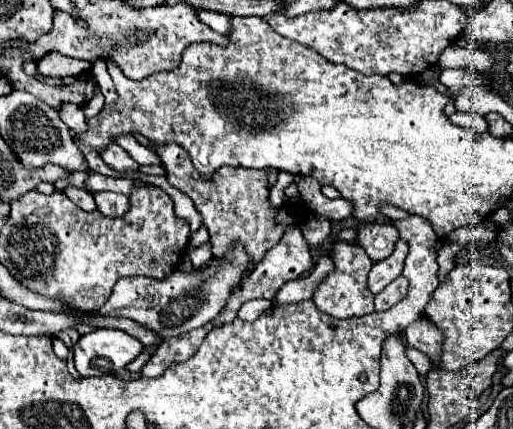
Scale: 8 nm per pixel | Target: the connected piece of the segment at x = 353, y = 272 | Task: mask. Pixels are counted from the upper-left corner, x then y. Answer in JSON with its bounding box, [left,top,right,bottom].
[313,242,375,318]

